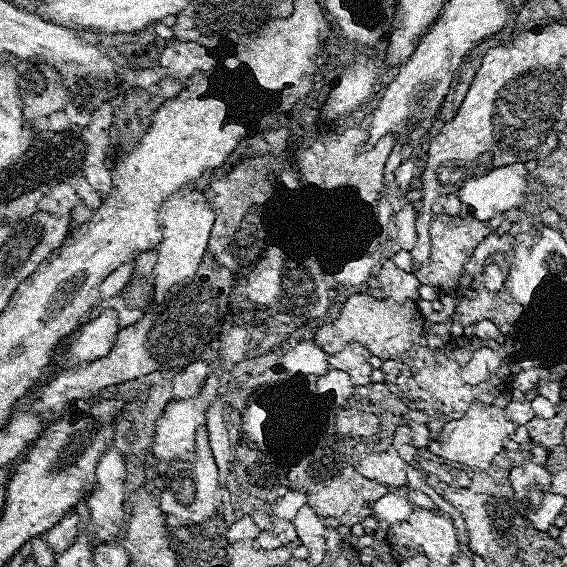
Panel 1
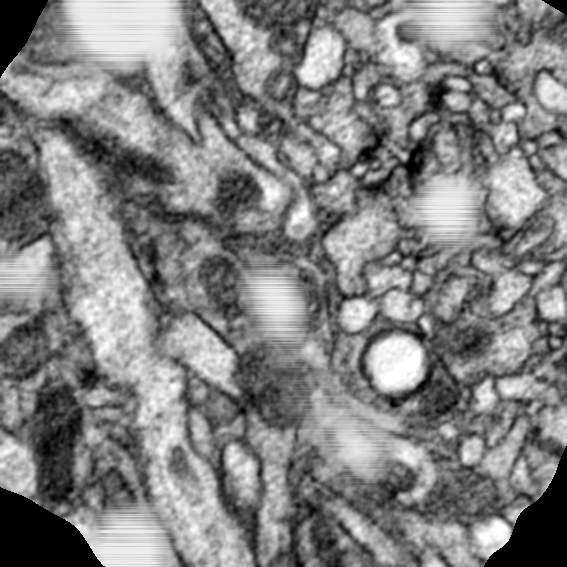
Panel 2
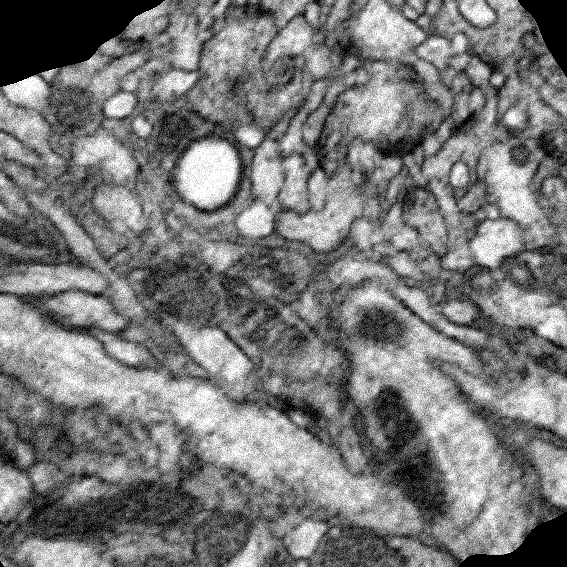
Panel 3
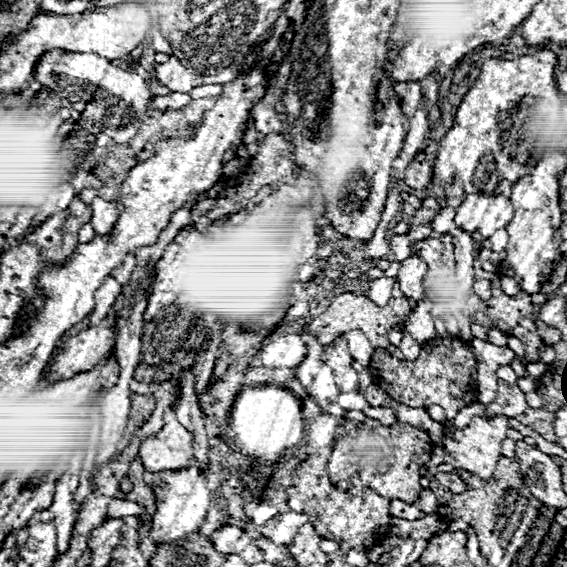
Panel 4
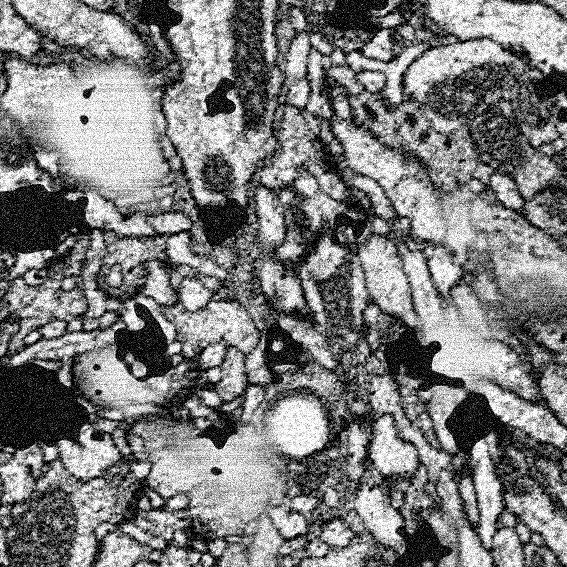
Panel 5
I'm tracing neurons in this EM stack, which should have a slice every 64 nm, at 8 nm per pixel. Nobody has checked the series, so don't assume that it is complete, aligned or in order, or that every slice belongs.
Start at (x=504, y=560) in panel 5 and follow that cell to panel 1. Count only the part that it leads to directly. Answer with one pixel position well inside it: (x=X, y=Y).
(x=63, y=534)

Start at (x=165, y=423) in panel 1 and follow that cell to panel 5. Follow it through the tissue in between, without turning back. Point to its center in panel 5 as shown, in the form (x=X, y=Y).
(x=392, y=456)

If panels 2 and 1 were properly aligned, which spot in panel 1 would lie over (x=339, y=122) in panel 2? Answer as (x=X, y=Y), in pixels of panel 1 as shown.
(x=448, y=248)

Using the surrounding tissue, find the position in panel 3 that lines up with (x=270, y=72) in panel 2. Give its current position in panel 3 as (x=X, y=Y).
(x=499, y=290)

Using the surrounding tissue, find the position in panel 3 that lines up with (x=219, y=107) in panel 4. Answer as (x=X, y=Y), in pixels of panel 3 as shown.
(x=325, y=490)

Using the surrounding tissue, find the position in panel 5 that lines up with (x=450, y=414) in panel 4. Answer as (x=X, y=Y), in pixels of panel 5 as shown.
(x=109, y=414)

